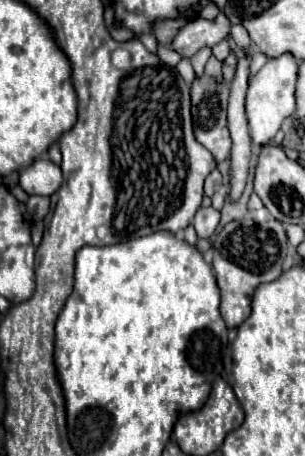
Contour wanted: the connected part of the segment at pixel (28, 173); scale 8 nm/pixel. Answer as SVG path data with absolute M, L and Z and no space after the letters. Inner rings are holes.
M47 157L35 159L19 175L19 185L29 195L53 195L61 187L61 167Z

